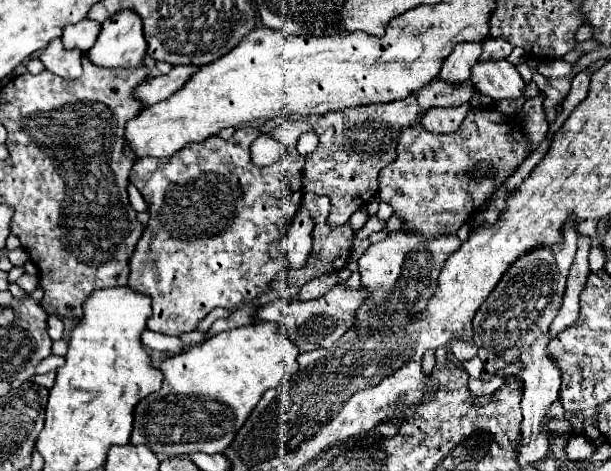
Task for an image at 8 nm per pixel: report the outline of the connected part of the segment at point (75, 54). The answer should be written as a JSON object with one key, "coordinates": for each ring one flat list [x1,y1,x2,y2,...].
{"coordinates":[[59,39,43,49,41,61,49,71,59,73,65,79,77,79,83,75,83,53,77,49,67,51]]}

